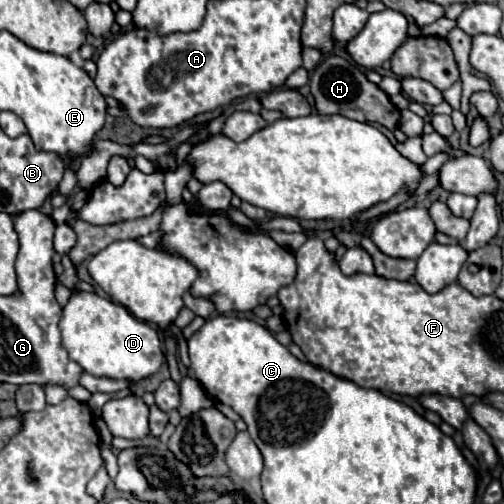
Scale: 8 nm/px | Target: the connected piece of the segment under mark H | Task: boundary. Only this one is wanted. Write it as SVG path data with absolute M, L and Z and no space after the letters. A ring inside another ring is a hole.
M337 54L325 56L323 62L319 62L317 68L313 70L309 84L319 114L341 114L359 122L379 122L389 130L397 128L399 110L393 106L389 96L377 84L367 80L363 68L355 64L351 58L343 58Z

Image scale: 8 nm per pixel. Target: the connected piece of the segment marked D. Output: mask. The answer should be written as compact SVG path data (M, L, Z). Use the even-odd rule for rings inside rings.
M77 292L69 298L67 306L63 308L59 330L69 358L93 376L139 382L153 376L165 360L159 334L153 326L137 320L121 304L99 298L93 292Z

